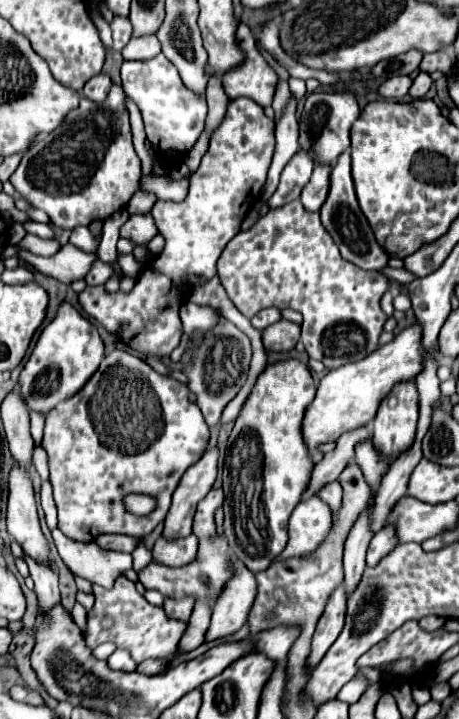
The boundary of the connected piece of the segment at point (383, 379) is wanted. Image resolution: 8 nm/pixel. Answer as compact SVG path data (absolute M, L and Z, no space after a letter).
M412 325L396 335L392 343L370 353L370 357L364 357L362 361L354 361L350 365L342 365L324 375L318 383L316 397L308 405L302 419L302 439L306 449L316 451L320 445L338 441L340 435L368 425L378 411L380 399L392 389L392 385L398 381L414 379L416 373L422 371L420 349L420 329Z

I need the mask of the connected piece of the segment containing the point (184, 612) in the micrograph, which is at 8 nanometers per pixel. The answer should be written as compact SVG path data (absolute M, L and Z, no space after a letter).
M186 595L182 599L174 599L174 597L164 599L164 611L172 619L188 621L188 617L192 613L192 607L194 607L194 597L192 595Z

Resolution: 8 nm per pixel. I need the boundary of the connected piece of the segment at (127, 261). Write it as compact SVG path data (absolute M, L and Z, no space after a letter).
M133 254L118 255L118 260L124 273L136 278L142 272L143 267L136 262Z

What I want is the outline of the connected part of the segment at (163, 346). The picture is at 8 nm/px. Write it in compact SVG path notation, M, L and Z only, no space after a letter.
M246 97L230 101L226 117L212 131L210 149L190 179L188 197L182 203L156 201L150 211L160 235L166 239L164 251L148 263L148 271L138 277L130 293L102 291L98 297L98 287L86 287L80 293L82 309L100 321L108 333L144 353L146 363L162 375L168 375L170 369L158 357L170 355L180 343L182 323L178 321L178 309L190 291L184 277L188 273L206 279L216 275L216 261L222 249L238 233L244 215L262 195L262 185L274 157L274 129L276 123L254 101Z

